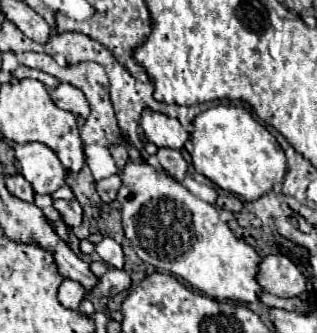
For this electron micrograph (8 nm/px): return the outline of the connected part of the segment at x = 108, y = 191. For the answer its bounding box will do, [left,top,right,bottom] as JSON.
[96,174,120,204]

